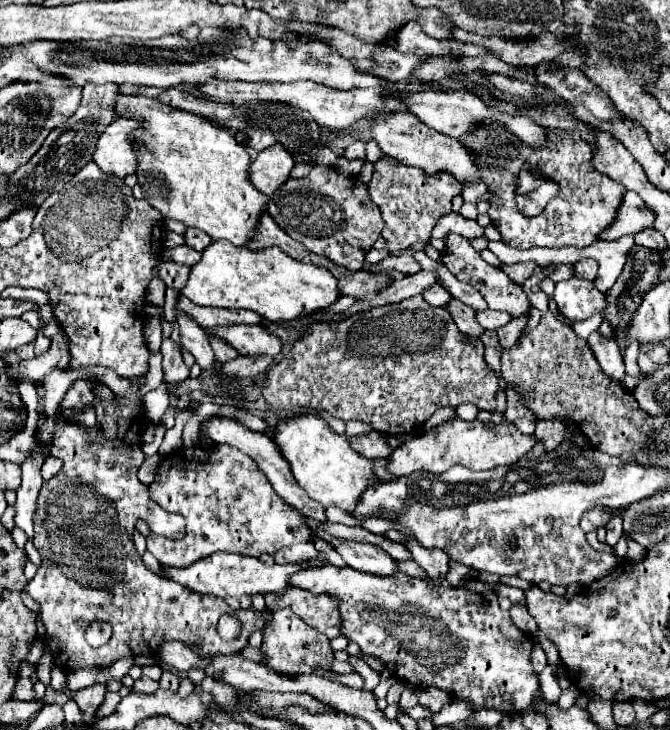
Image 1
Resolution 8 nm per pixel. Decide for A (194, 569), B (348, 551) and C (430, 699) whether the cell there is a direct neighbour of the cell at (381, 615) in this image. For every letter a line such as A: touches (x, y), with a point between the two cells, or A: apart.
A: touches (289, 578)
B: touches (371, 573)
C: touches (439, 689)

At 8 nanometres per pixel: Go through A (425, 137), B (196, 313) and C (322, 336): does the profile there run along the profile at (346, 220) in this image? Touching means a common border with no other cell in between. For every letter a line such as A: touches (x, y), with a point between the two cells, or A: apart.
A: apart
B: apart
C: apart

